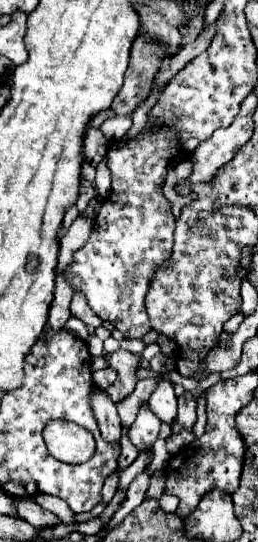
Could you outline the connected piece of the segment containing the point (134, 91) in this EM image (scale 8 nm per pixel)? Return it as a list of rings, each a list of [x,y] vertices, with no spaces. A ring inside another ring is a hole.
[[[139,31],[139,35],[131,45],[125,83],[111,103],[115,115],[129,117],[135,111],[135,107],[149,95],[149,83],[153,83],[159,63],[165,57],[175,55],[169,51],[171,49],[165,41],[157,41],[157,37],[149,37],[145,31]]]

